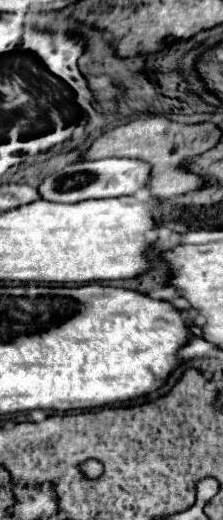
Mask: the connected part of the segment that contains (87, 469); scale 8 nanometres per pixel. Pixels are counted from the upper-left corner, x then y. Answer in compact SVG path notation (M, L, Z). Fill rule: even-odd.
M91 458L91 460L85 460L85 462L79 466L79 470L81 470L81 474L83 474L87 480L95 480L95 478L99 478L99 476L103 474L103 464L101 464L99 460Z

